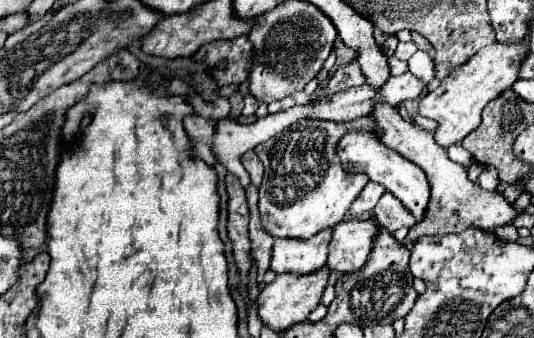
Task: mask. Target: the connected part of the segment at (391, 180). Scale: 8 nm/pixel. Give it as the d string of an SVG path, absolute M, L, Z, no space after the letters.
M367 131L345 133L337 143L337 155L347 173L365 173L369 181L375 181L383 185L389 193L393 193L413 213L413 217L417 217L417 221L425 217L425 209L429 203L429 181L425 173L415 163L407 161L397 151L383 145L373 133L367 133Z

